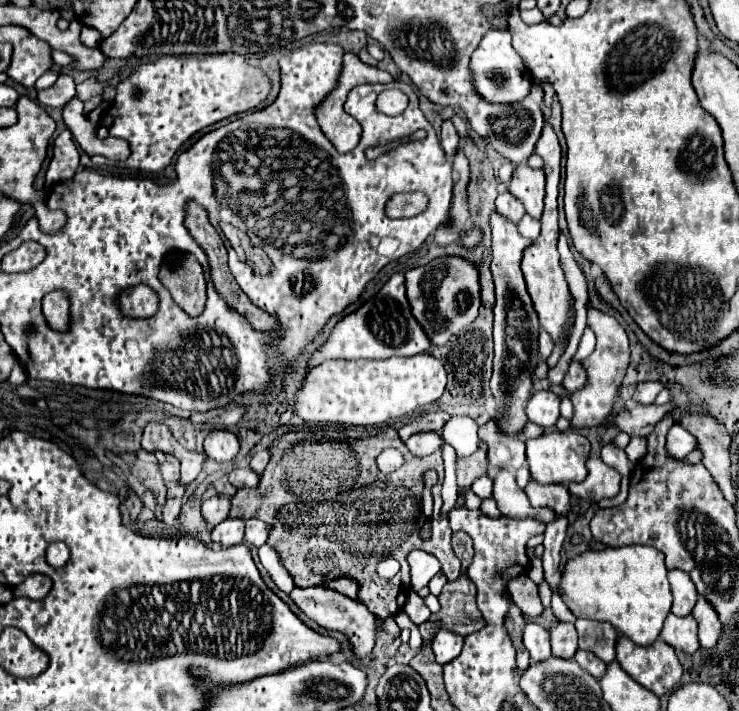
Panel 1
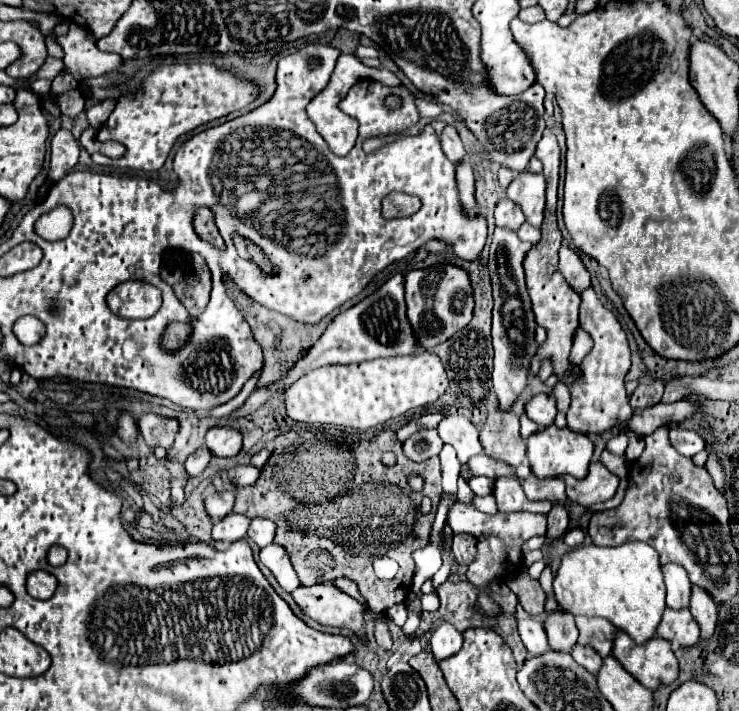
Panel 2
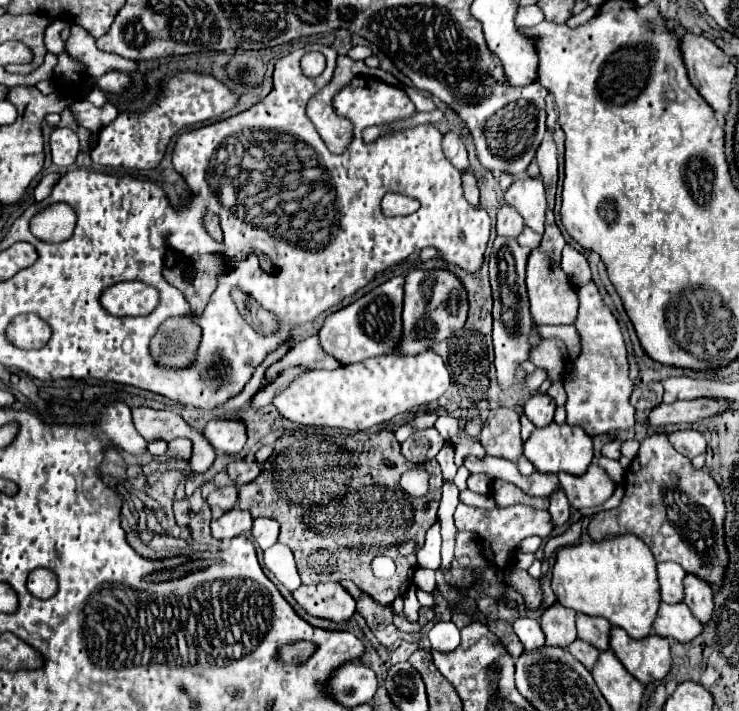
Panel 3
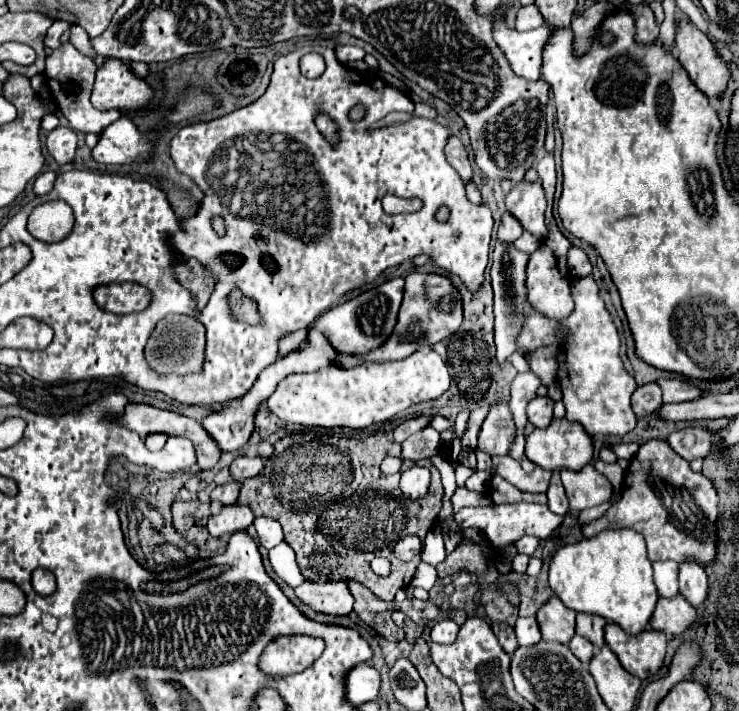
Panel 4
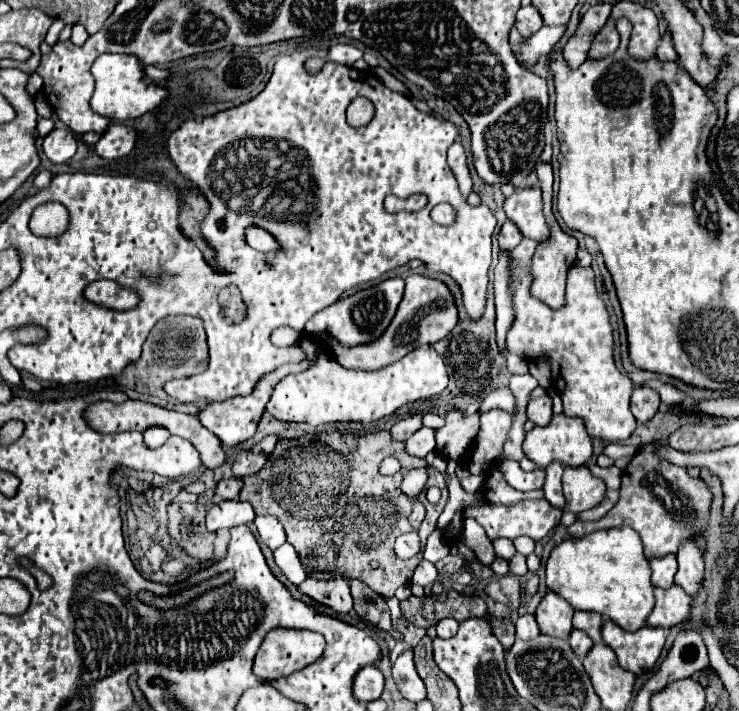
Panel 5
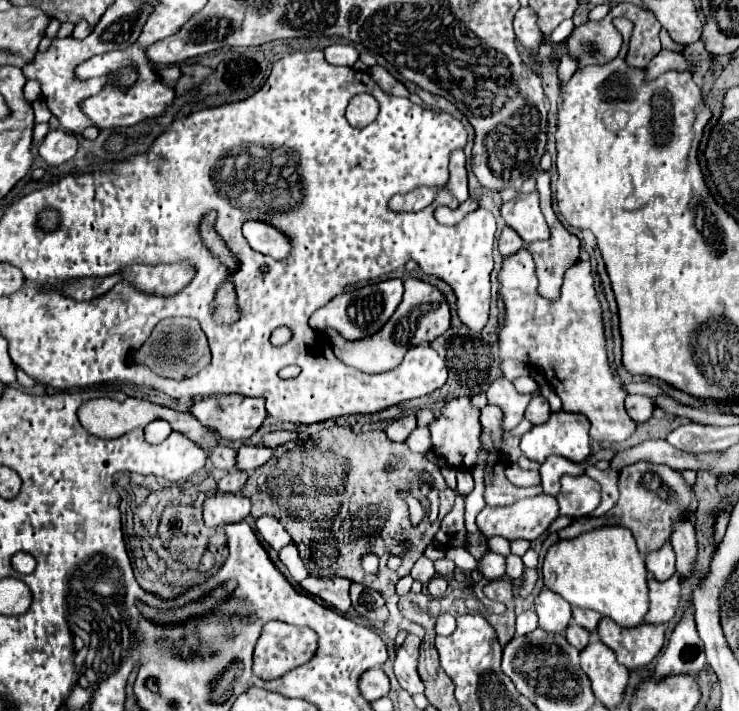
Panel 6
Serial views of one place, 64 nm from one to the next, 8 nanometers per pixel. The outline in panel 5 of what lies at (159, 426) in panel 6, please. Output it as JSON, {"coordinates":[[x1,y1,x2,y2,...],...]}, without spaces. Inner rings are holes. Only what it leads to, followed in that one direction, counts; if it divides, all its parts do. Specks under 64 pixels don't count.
{"coordinates":[[148,428,144,432,144,442,148,448,160,448,170,438,170,432,166,428]]}

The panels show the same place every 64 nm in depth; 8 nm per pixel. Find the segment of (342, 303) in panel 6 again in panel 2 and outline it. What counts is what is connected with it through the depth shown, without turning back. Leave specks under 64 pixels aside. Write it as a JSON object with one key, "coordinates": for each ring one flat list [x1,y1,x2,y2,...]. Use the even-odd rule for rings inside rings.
{"coordinates":[[396,274,392,276,382,288,378,288,372,296,364,298,360,304,352,306,350,310,338,314,322,338,312,346,312,350,306,354,304,360,300,360,280,382,272,384,270,390,256,390,250,394,250,398,240,406,236,412,230,414,232,420,244,418,252,414,258,406,262,406,272,392,282,390,282,386,290,386,296,382,296,378,304,376,306,372,326,366,326,364,350,364,350,362,362,362,362,360,374,360,374,358,386,358,386,356,404,356,414,354,418,350,418,340,414,336,414,330,406,316,406,302,404,302,404,276]]}

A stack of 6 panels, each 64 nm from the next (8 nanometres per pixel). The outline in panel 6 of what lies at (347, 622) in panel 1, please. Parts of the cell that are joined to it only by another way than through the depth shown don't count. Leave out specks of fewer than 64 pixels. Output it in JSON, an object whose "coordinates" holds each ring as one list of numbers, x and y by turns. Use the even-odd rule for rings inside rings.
{"coordinates":[[312,578,300,582,300,588,322,598,338,612,346,612,350,608,350,580,346,578]]}

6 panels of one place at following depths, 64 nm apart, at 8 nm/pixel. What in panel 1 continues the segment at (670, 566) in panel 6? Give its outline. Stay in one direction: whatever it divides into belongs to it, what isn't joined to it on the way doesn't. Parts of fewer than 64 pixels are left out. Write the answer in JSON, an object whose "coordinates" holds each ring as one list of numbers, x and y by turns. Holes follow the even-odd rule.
{"coordinates":[[670,570,668,580,672,586,672,594,674,594,672,614,676,614,676,616,692,614,692,608,696,606,696,600,698,600,698,592,696,592,690,576,680,570,676,570,676,572]]}

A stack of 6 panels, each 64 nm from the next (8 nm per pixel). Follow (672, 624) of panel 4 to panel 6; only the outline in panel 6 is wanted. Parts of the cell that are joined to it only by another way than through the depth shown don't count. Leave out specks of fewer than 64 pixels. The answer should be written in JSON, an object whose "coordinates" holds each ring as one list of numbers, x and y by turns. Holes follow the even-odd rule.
{"coordinates":[[674,574,672,580,666,580,666,584,658,584,656,580,650,580,648,586,650,586,650,610,644,622,668,624,678,614,682,600,682,586,678,576]]}

